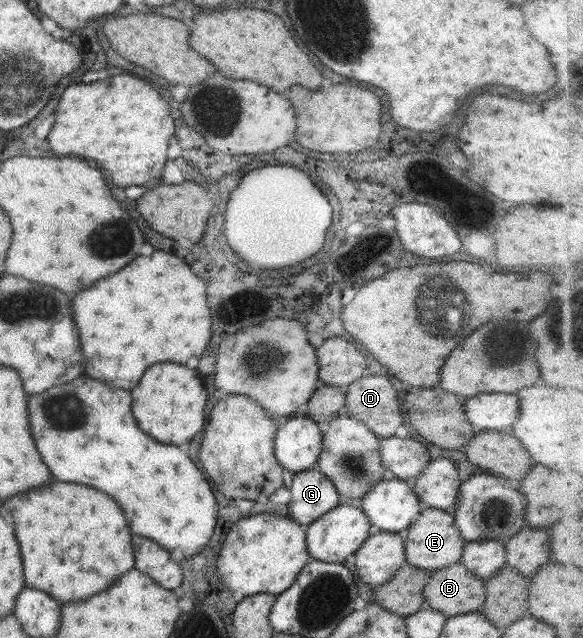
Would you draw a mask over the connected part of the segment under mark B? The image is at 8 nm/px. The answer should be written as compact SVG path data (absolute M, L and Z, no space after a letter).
M461 563L431 570L433 575L421 589L424 606L440 611L446 618L475 612L481 609L485 601L484 581L471 575Z

